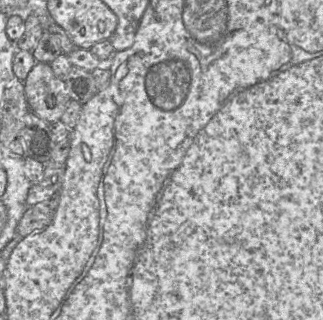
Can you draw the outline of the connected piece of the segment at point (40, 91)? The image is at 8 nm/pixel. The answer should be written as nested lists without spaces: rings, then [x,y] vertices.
[[[36,62],[23,83],[28,105],[37,116],[48,123],[61,119],[71,98],[50,64]]]

